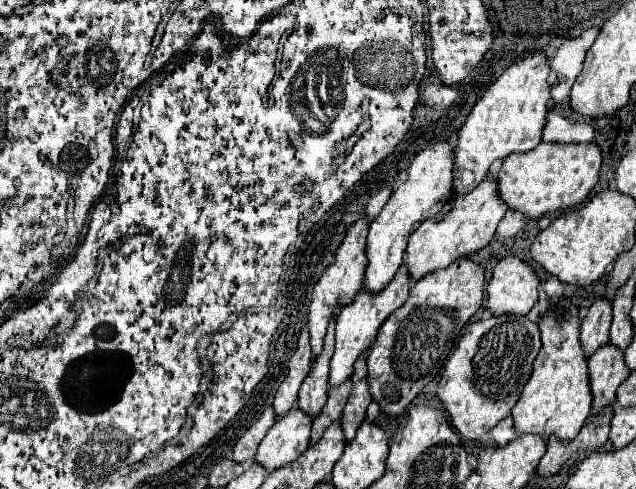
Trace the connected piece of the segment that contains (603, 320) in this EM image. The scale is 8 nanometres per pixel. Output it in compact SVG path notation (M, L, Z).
M599 297L591 307L581 325L581 345L587 355L593 355L603 343L609 341L611 325L611 301Z

